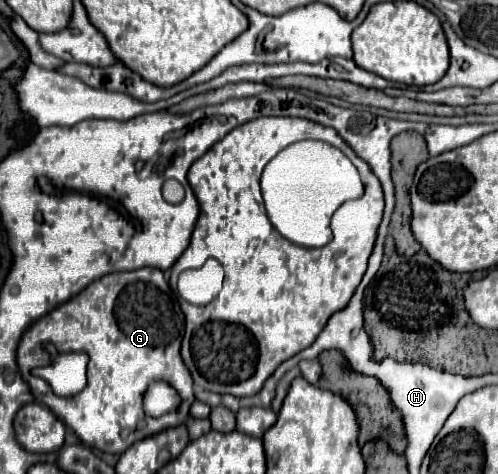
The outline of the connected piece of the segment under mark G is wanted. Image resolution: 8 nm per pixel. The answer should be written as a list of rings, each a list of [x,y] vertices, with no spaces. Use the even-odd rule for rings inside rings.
[[[152,267],[104,275],[102,279],[92,281],[76,297],[72,297],[66,303],[52,309],[52,313],[34,321],[20,337],[18,351],[16,351],[16,363],[18,363],[22,379],[28,383],[28,387],[32,391],[34,399],[40,405],[48,407],[66,427],[70,427],[86,447],[120,455],[132,443],[140,441],[140,437],[154,435],[154,433],[162,431],[164,427],[182,425],[188,417],[188,409],[194,401],[194,393],[192,393],[192,377],[190,377],[186,365],[182,365],[182,357],[180,357],[184,315],[180,311],[176,295],[172,297],[170,293],[164,293],[162,289],[170,289],[168,281],[164,279],[160,269],[152,269]],[[48,341],[54,343],[60,353],[72,353],[72,351],[88,353],[87,385],[82,393],[78,393],[74,397],[58,397],[52,393],[52,389],[50,389],[50,385],[46,385],[46,381],[42,381],[40,377],[34,377],[30,373],[32,367],[40,367],[48,361],[48,355],[44,351],[44,343],[48,343]],[[154,381],[164,381],[164,383],[172,385],[180,397],[180,405],[172,413],[166,413],[166,417],[160,417],[160,421],[156,421],[154,417],[148,417],[144,413],[144,395],[146,395],[146,389],[150,387],[150,383],[154,383]]]

